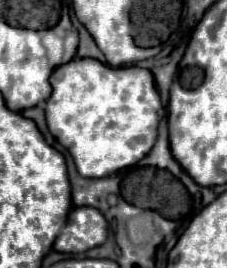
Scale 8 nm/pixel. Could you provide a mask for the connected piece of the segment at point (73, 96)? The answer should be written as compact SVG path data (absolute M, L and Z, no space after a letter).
M76 58L56 68L50 76L50 84L52 96L46 102L48 130L72 154L76 170L84 178L104 178L116 174L128 166L134 166L148 154L148 150L152 150L158 136L158 112L162 102L150 70L138 66L110 68L92 58Z

